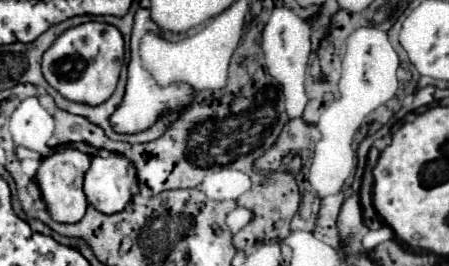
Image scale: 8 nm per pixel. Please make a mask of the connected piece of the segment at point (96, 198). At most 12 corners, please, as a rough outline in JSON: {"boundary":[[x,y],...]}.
{"boundary":[[115,152],[91,156],[83,192],[103,212],[121,212],[137,182]]}

